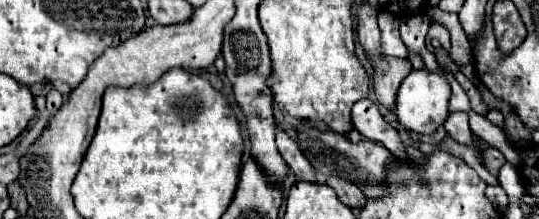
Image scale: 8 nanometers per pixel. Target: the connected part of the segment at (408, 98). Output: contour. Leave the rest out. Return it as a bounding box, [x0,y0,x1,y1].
[396,67,450,135]

